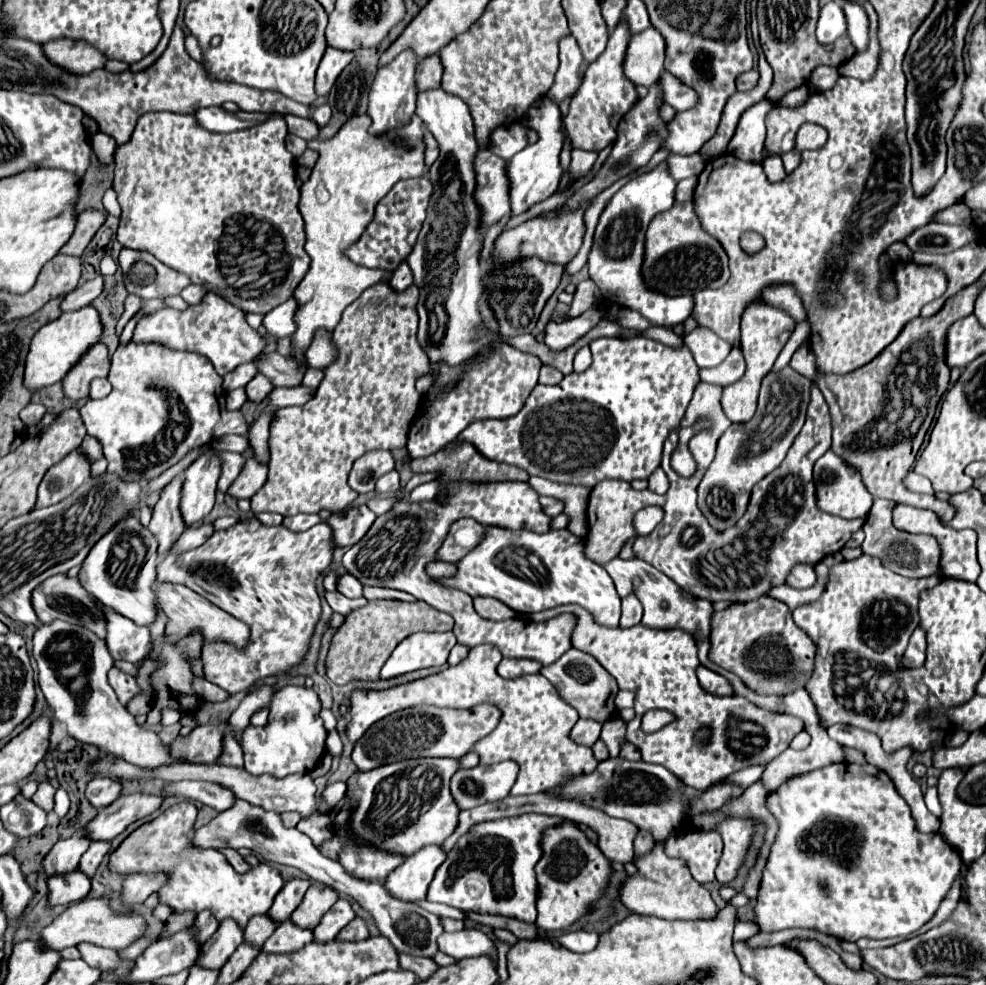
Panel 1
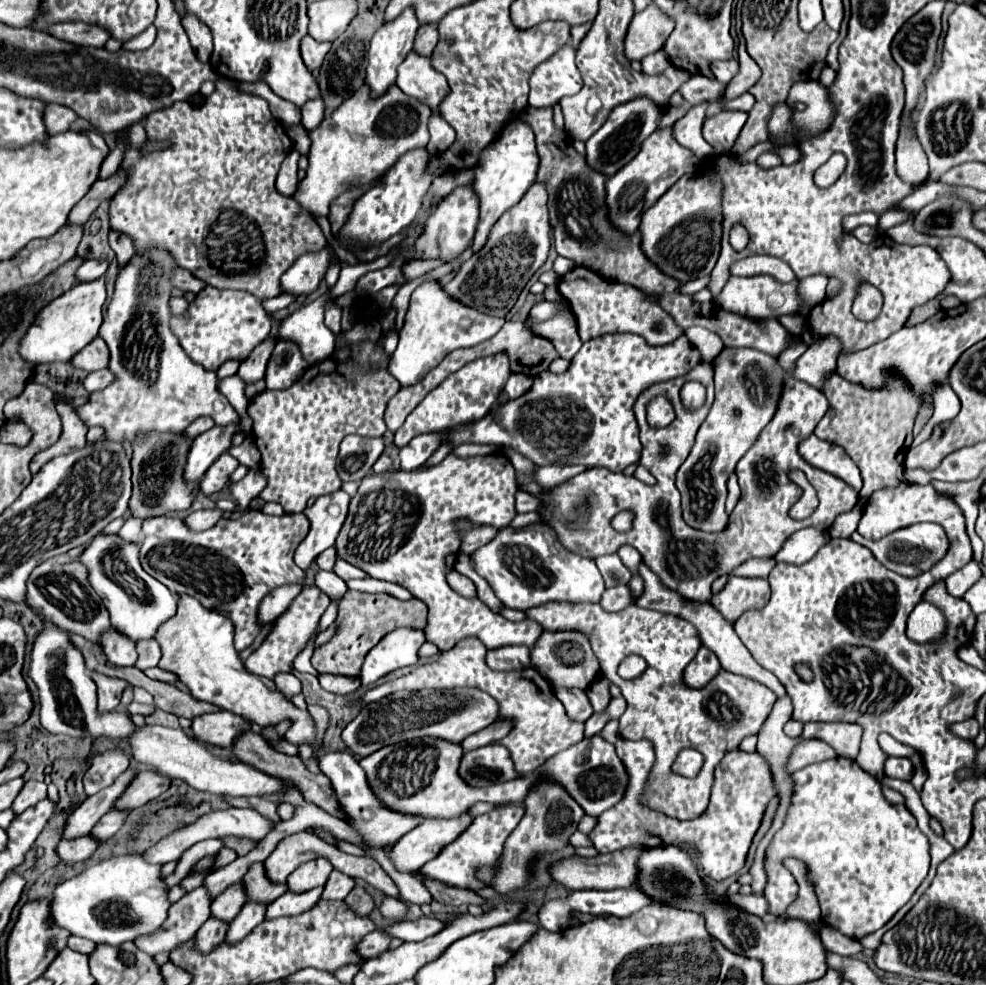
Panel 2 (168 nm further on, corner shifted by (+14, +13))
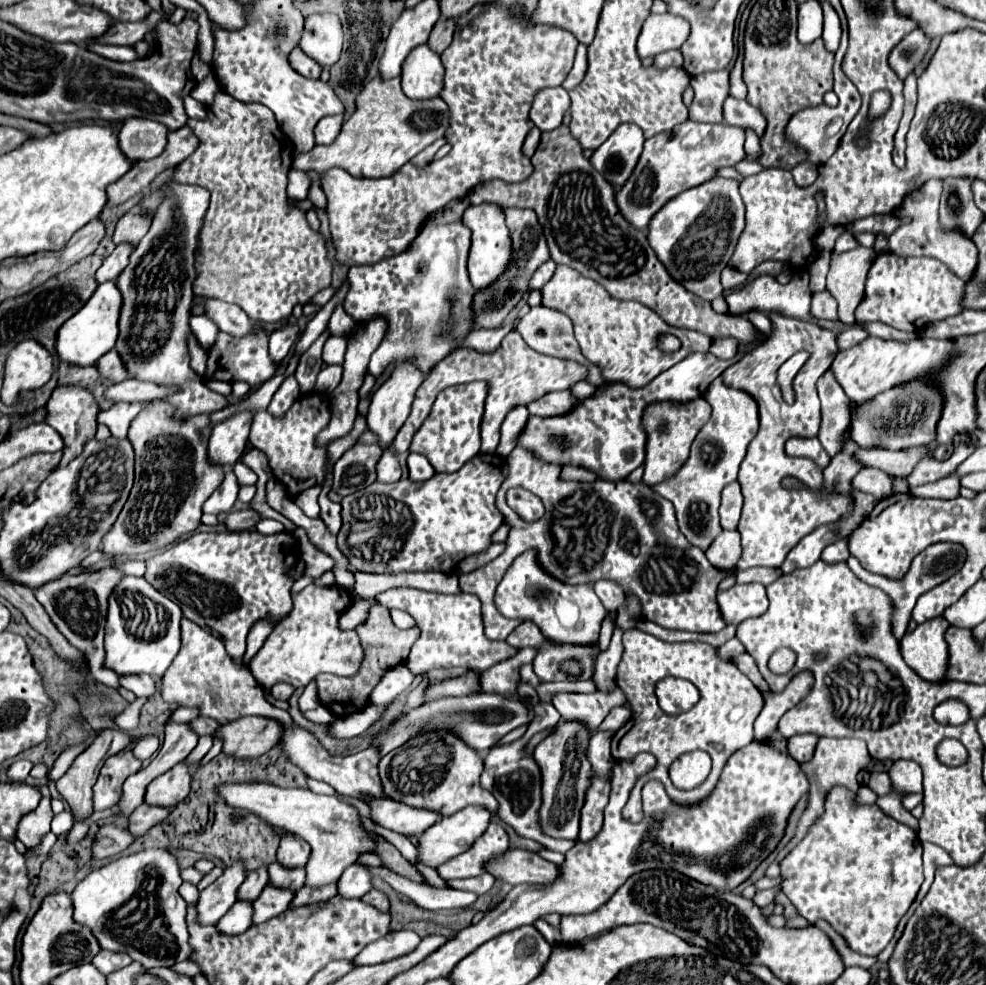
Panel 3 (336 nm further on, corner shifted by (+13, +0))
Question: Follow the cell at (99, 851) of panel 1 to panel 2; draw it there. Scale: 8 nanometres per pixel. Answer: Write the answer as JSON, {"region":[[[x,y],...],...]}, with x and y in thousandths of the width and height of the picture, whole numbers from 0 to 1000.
{"region":[[[114,822],[114,824],[105,826],[105,828],[97,835],[95,843],[91,843],[91,849],[93,849],[95,853],[99,853],[99,855],[108,855],[112,849],[116,849],[116,847],[122,843],[122,839],[126,837],[128,826],[130,826],[130,824],[122,824],[122,822]]]}

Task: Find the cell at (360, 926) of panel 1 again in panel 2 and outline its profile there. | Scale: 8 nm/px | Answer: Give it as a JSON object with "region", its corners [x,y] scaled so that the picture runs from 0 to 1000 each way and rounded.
{"region":[[[359,902],[353,910],[351,910],[351,920],[359,926],[361,924],[361,928],[367,928],[367,930],[373,930],[375,926],[377,926],[377,922],[379,922],[379,916],[377,916],[377,912],[369,906],[369,902]]]}

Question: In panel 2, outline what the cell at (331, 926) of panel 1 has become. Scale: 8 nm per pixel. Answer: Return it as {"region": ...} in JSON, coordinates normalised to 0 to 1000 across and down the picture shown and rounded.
{"region":[[[337,883],[333,895],[329,897],[329,906],[327,906],[325,914],[349,914],[357,902],[359,902],[359,893],[357,891],[353,891],[347,885]]]}

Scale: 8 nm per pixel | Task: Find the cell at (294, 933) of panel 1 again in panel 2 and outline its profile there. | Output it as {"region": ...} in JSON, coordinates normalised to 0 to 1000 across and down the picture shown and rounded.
{"region":[[[327,902],[312,904],[310,908],[294,908],[294,906],[290,906],[270,922],[270,934],[308,928],[314,920],[318,920],[323,916],[325,908],[327,908]]]}

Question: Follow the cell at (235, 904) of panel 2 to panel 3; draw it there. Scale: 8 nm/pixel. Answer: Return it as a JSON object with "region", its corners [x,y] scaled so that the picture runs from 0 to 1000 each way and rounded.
{"region":[[[263,880],[253,886],[248,896],[242,901],[242,913],[261,913],[267,901],[273,896],[271,880]]]}

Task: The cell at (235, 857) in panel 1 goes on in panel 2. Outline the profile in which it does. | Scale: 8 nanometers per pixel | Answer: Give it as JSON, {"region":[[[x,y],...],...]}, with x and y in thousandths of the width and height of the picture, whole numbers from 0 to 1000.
{"region":[[[266,875],[256,877],[249,885],[252,887],[247,887],[243,895],[247,899],[252,914],[264,916],[264,918],[276,918],[276,914],[280,914],[282,910],[286,910],[290,906],[290,897],[276,897],[270,893]]]}

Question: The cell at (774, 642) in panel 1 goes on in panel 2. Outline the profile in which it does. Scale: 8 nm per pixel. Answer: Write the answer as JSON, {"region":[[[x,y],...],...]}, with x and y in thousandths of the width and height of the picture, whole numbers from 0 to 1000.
{"region":[[[740,585],[734,599],[724,603],[720,611],[734,625],[736,631],[744,634],[755,621],[775,617],[779,609],[781,609],[779,589]]]}

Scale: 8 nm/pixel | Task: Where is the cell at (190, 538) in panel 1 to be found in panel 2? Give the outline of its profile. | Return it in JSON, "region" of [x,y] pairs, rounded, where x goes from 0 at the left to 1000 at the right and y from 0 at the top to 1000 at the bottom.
{"region":[[[217,516],[217,518],[199,518],[199,520],[193,520],[189,526],[187,526],[187,532],[193,534],[195,540],[203,540],[203,538],[209,538],[213,536],[215,532],[219,532],[225,524],[225,518]]]}

